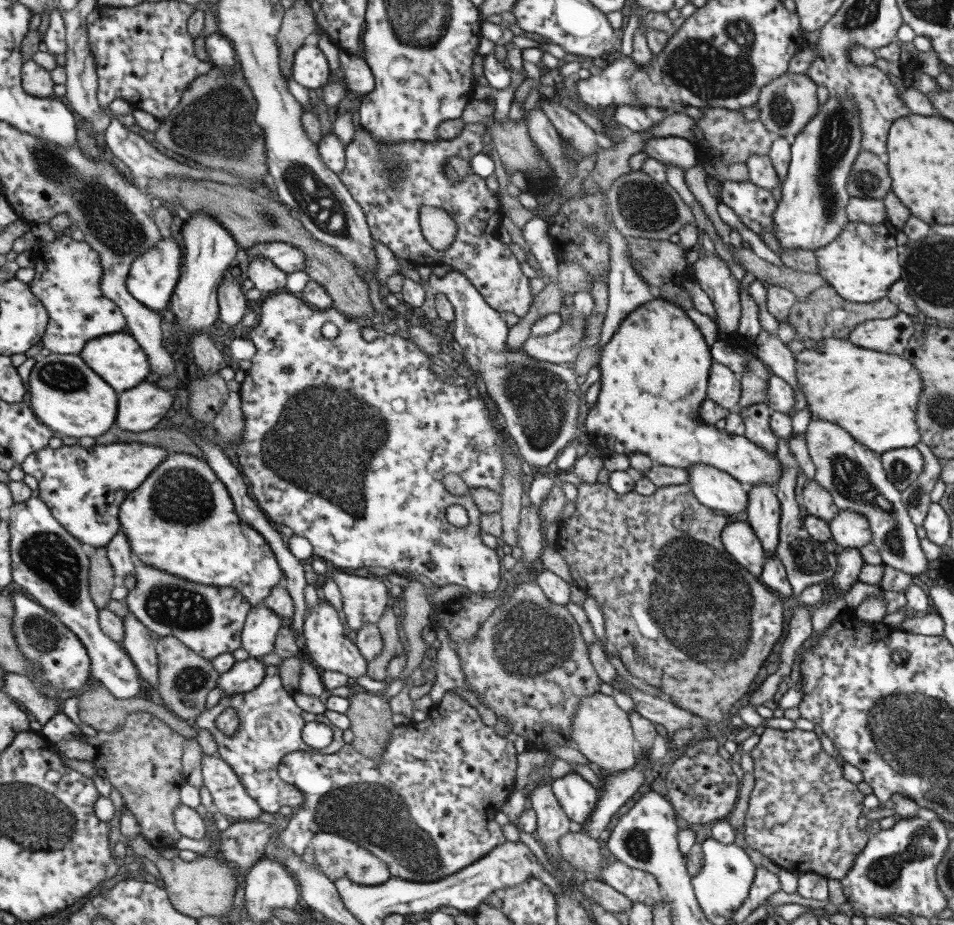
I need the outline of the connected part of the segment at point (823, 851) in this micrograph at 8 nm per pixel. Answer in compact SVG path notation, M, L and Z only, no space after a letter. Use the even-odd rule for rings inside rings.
M764 728L763 734L760 736L760 740L753 746L748 752L753 762L753 780L754 784L749 793L747 810L744 816L744 840L745 844L753 850L757 850L759 854L766 856L771 860L773 865L776 865L780 870L785 869L787 871L793 871L800 875L803 873L814 873L826 877L827 879L840 880L847 875L847 871L853 866L853 860L861 852L861 849L866 845L867 839L867 828L859 831L857 829L857 818L863 808L861 802L864 795L857 791L856 784L853 784L843 778L843 760L838 757L831 757L827 755L821 745L819 745L819 739L813 732L805 732L797 728L791 728L791 730L776 730L775 728Z

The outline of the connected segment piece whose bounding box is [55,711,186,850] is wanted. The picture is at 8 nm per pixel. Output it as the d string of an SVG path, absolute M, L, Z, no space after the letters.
M137 711L128 714L121 731L97 731L94 737L88 738L79 734L60 740L55 746L65 758L89 760L99 775L109 779L138 822L139 833L153 848L162 850L175 845L180 834L174 827L172 812L180 803L180 788L186 784L181 772L185 739L171 731L169 724L159 721L148 712Z

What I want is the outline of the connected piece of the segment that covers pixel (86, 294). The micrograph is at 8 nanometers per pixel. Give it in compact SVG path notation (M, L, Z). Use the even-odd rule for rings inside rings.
M68 232L55 236L53 242L36 240L32 250L33 278L26 285L31 294L45 307L48 320L42 337L43 347L55 354L78 355L85 342L91 338L103 336L105 333L125 332L124 316L112 300L105 298L100 291L101 265L97 251L83 242L74 242Z

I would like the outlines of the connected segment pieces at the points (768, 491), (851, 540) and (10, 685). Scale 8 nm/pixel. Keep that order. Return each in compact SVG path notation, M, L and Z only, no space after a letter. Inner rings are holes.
M769 484L747 487L743 510L744 520L759 539L764 554L774 554L778 543L780 504L774 490Z
M838 509L838 513L828 522L830 530L830 544L836 543L839 548L861 548L870 542L871 533L869 523L862 514L850 510Z
M5 671L2 674L2 688L10 699L15 698L35 715L35 721L41 726L60 710L57 709L57 701L49 695L39 693L38 685L26 676Z

